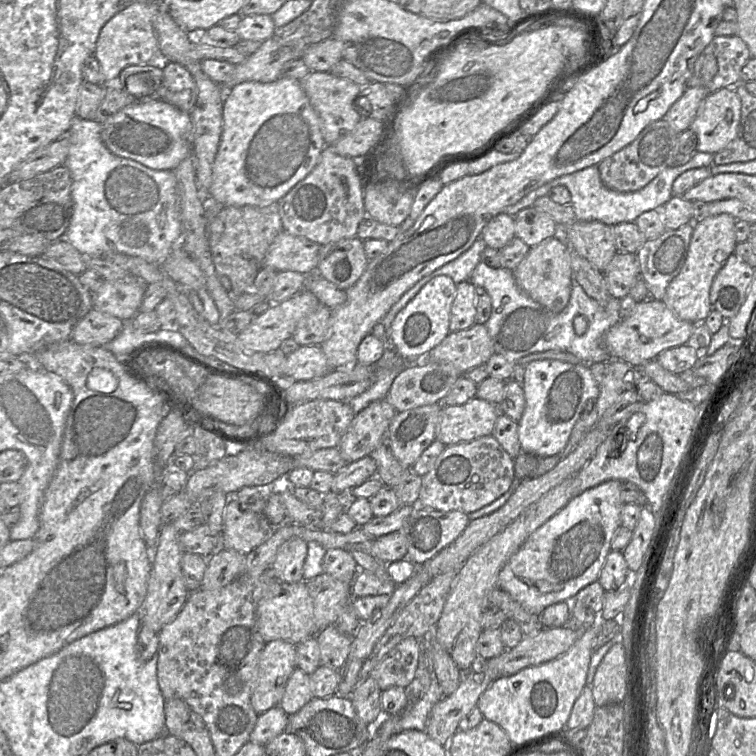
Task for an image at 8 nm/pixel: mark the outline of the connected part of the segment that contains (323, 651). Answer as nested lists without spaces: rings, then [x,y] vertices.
[[[332,624],[316,634],[320,651],[320,665],[339,669],[348,659],[351,636],[342,634]]]

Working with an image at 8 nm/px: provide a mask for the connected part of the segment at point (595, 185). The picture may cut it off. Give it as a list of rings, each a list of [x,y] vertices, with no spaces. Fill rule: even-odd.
[[[697,152],[688,163],[676,167],[667,167],[646,186],[634,192],[619,192],[607,188],[601,181],[597,165],[589,166],[576,172],[555,178],[529,192],[517,203],[508,206],[506,208],[506,213],[515,216],[522,209],[532,207],[537,198],[547,195],[553,187],[563,185],[571,194],[570,205],[572,206],[577,220],[599,221],[610,226],[622,222],[635,222],[635,220],[644,212],[662,209],[662,207],[672,198],[672,185],[679,175],[691,169],[711,167],[713,161],[713,154]]]

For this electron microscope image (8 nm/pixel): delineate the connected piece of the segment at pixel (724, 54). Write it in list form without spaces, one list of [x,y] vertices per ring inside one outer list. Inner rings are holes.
[[[715,36],[697,58],[687,87],[703,86],[709,93],[735,87],[741,82],[741,70],[750,58],[748,46],[739,36]],[[708,54],[716,57],[718,72],[713,79],[705,81],[701,69]]]

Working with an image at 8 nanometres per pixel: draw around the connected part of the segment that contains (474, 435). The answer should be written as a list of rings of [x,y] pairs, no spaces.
[[[477,397],[462,405],[442,406],[436,440],[451,446],[492,435],[499,413],[497,405]]]

